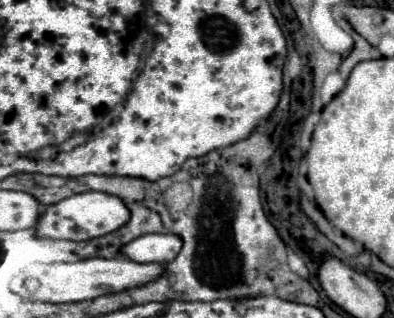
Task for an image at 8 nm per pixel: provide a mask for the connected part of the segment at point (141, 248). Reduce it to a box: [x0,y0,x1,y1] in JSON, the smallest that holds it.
[122,235,182,263]

